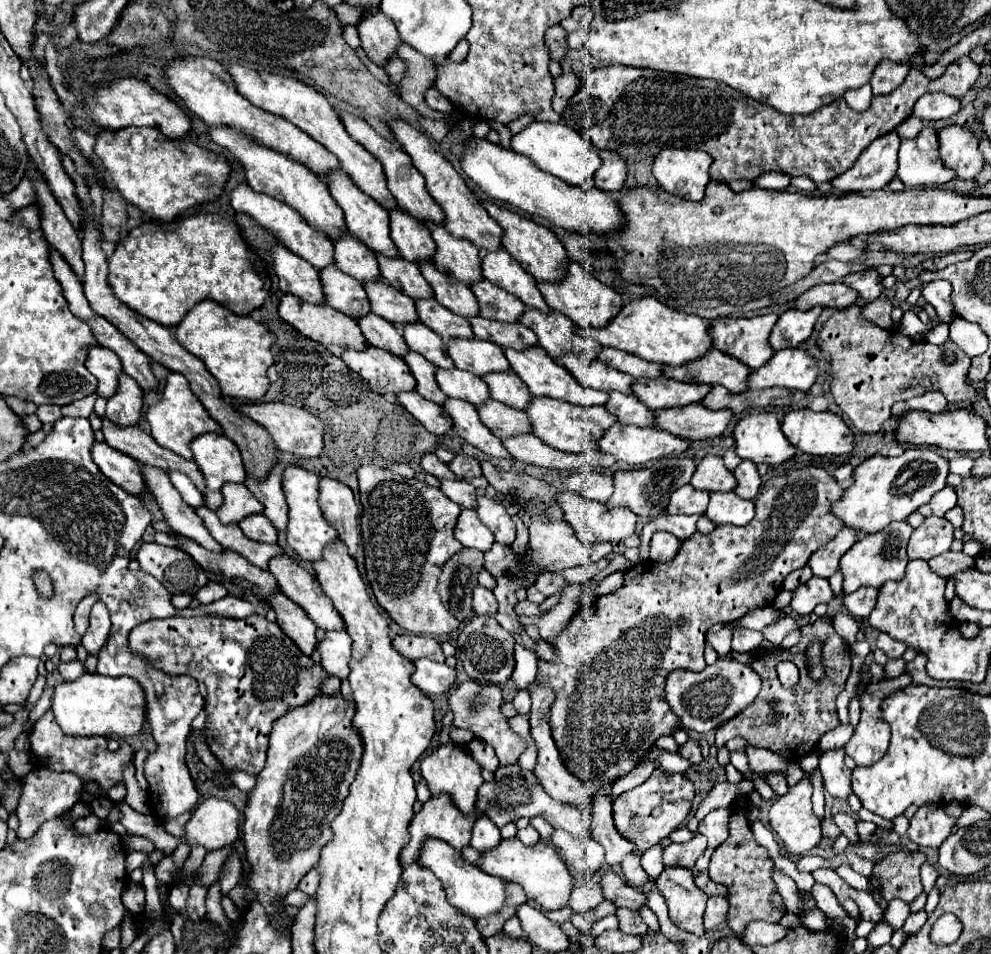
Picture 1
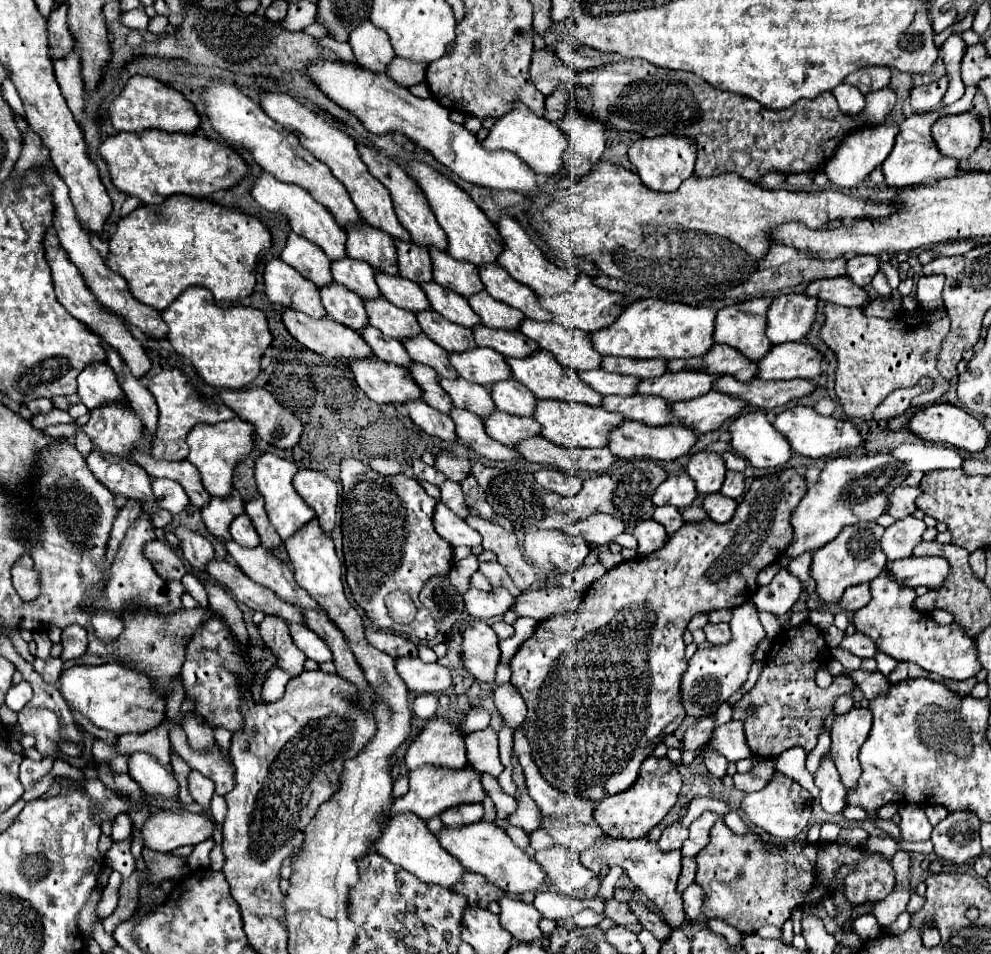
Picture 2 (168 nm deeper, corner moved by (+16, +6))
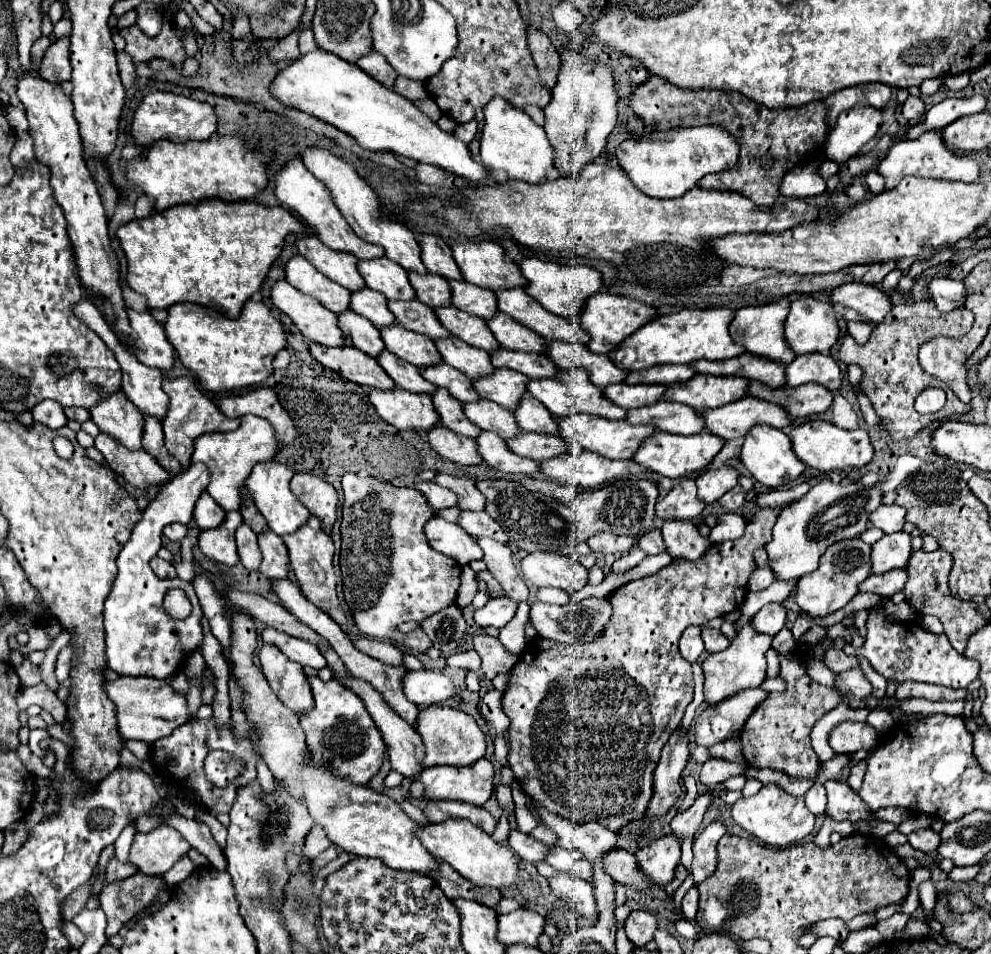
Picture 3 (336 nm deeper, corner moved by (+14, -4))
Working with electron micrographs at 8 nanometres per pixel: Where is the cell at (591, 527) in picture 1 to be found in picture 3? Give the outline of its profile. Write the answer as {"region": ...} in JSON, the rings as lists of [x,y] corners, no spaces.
{"region":[[[604,531],[602,535],[594,535],[586,543],[590,545],[590,549],[594,553],[612,553],[616,557],[626,555],[634,547],[634,539],[632,537],[614,535],[614,533],[608,533],[608,531]]]}

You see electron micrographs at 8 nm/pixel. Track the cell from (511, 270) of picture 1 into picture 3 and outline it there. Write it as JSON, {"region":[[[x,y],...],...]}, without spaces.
{"region":[[[506,289],[498,291],[498,309],[528,329],[536,331],[550,341],[568,341],[568,343],[588,343],[588,333],[570,319],[558,317],[546,311],[536,299],[526,295],[524,289]]]}

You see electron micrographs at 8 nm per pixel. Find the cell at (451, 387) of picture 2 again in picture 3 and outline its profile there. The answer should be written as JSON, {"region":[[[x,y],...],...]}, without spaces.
{"region":[[[482,399],[478,403],[468,403],[468,405],[464,405],[464,413],[474,425],[478,425],[484,431],[494,431],[506,441],[514,439],[516,435],[522,433],[514,415],[508,409],[496,405],[494,401]]]}

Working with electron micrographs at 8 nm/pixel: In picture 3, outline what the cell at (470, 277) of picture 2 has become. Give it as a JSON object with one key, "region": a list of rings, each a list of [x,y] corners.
{"region":[[[448,281],[452,287],[452,305],[482,317],[482,319],[492,319],[498,313],[498,301],[496,301],[496,293],[482,289],[478,285],[470,285],[468,281]]]}

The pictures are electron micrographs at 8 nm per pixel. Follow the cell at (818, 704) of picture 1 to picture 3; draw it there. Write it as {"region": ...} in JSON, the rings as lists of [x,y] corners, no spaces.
{"region":[[[802,659],[798,663],[784,661],[784,679],[788,689],[784,693],[770,693],[766,703],[754,711],[742,731],[742,755],[750,767],[776,769],[802,779],[816,779],[820,761],[810,747],[810,731],[814,723],[838,705],[838,695],[830,687],[814,683],[806,671]]]}

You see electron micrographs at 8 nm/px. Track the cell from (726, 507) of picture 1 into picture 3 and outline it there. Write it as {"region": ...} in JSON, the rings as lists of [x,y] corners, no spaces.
{"region":[[[722,513],[716,527],[710,531],[710,543],[722,543],[728,539],[738,539],[744,535],[746,519],[738,513]]]}

